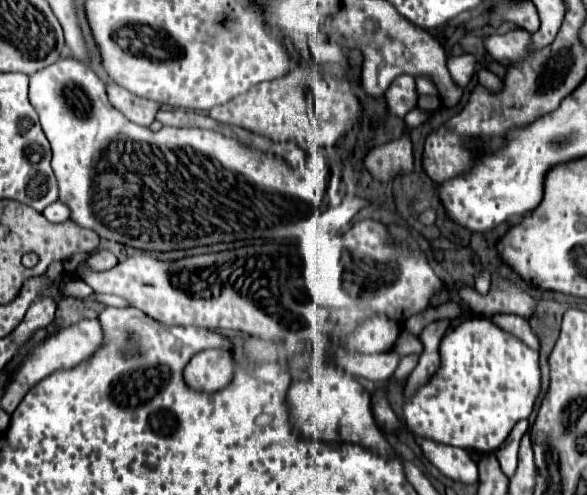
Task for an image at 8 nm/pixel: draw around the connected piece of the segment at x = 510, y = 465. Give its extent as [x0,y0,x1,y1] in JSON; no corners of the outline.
[495,419,529,479]

